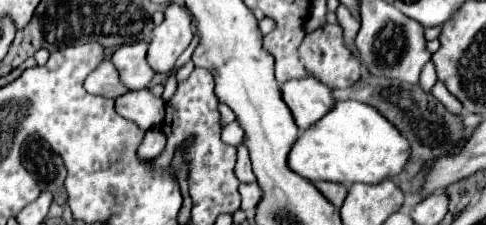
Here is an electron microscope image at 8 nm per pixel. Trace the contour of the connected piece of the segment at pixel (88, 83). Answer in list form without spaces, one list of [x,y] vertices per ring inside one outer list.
[[[104,60],[102,64],[98,64],[98,68],[84,80],[84,88],[90,94],[98,94],[98,96],[106,96],[106,98],[116,98],[116,96],[128,92],[120,84],[118,72],[110,60]]]

